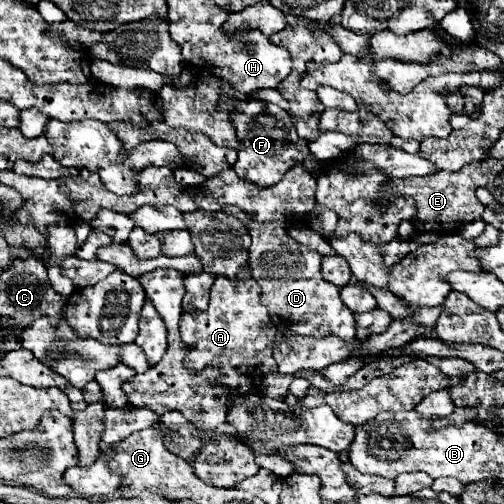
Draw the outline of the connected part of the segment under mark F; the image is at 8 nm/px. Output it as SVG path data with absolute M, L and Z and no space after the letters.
M257 100L237 102L231 112L231 122L241 142L239 158L233 164L233 170L257 186L273 186L291 166L303 162L311 154L309 146L297 138L289 114L275 104Z

